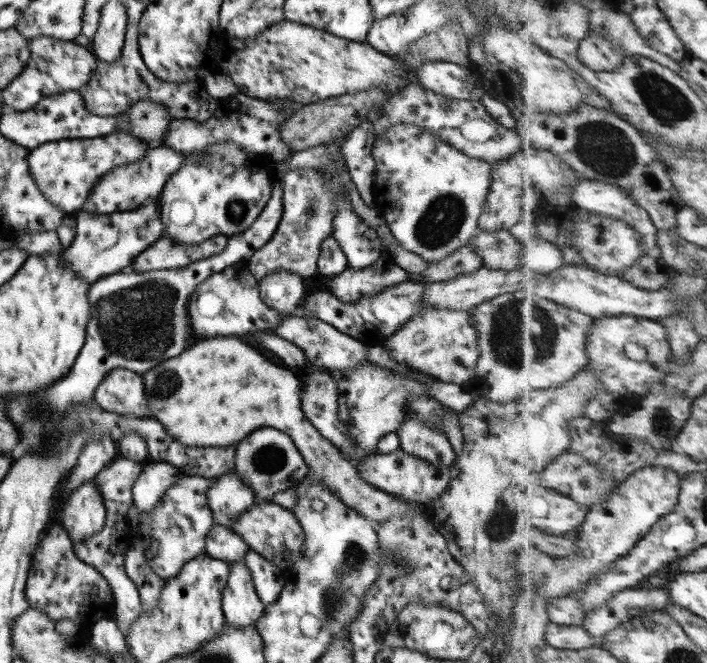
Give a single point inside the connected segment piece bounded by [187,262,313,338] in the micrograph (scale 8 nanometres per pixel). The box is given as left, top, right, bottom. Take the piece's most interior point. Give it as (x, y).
(227, 303)

